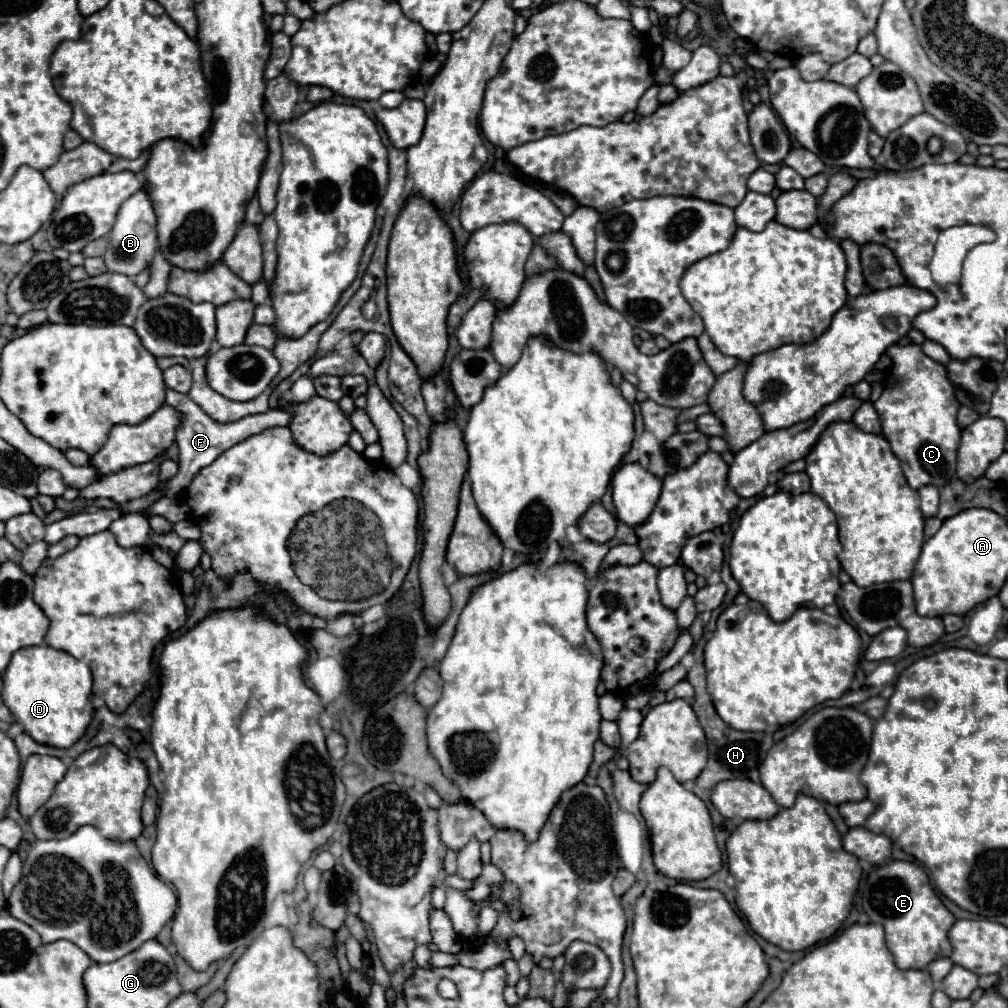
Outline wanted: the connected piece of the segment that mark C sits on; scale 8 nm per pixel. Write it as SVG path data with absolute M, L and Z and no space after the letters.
M893 344L887 348L887 356L893 360L893 368L885 378L881 398L873 404L883 424L883 436L889 440L913 490L923 486L943 488L955 476L961 440L961 428L955 420L959 402L951 392L947 370L943 364L925 356L917 344Z

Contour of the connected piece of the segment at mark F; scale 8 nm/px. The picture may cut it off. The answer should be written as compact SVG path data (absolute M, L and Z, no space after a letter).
M167 390L167 400L165 400L165 404L177 408L177 410L183 412L183 416L185 416L181 428L177 430L179 472L177 472L175 478L171 478L169 482L165 482L163 488L157 488L157 490L153 490L151 494L139 498L139 500L131 500L131 502L123 504L121 510L125 510L125 512L145 512L147 506L153 504L155 500L159 500L161 496L175 498L177 494L181 494L181 492L187 488L187 484L191 484L193 476L195 476L201 468L209 466L221 452L225 452L227 448L231 448L231 446L243 442L245 438L249 438L249 436L253 436L253 434L259 434L259 432L263 432L263 430L267 430L267 428L289 426L289 424L291 424L291 418L293 418L291 412L285 412L285 410L269 410L269 412L263 412L263 414L251 414L251 416L245 416L245 418L241 418L241 420L237 420L237 422L221 424L221 422L213 420L209 414L205 414L205 412L203 412L203 410L201 410L187 394L179 394L179 392L171 392L171 390Z

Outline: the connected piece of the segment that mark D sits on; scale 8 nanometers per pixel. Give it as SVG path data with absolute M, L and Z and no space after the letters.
M47 644L31 646L15 652L3 674L3 702L9 700L9 710L25 732L39 744L69 748L87 730L93 718L93 678L87 664L75 660L71 654L49 648Z

